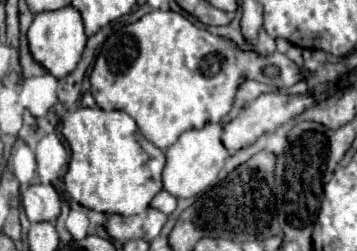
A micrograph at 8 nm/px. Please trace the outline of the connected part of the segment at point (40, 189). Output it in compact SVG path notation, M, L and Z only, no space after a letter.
M30 185L22 195L22 205L30 223L56 221L60 215L60 197L52 185Z

